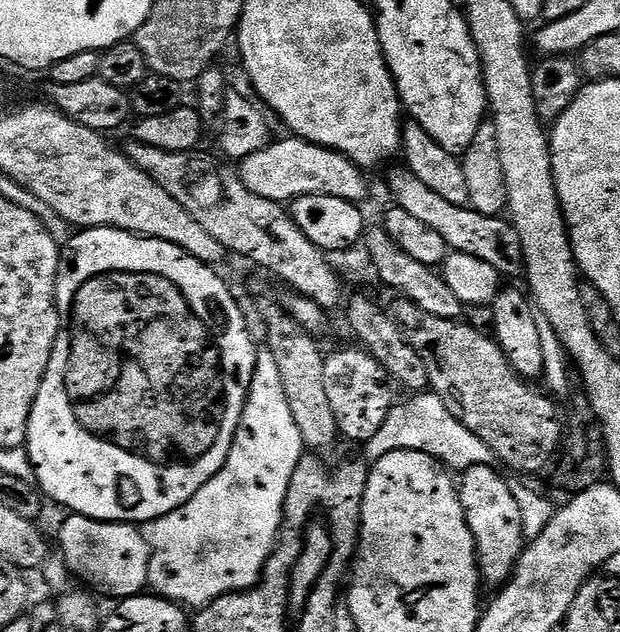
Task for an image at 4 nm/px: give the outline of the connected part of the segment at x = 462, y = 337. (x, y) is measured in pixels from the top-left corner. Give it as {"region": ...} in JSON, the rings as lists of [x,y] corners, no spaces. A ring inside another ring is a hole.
{"region":[[[411,304],[405,307],[405,310],[398,314],[404,339],[408,341],[410,348],[414,348],[414,352],[418,352],[418,356],[422,356],[422,364],[426,364],[428,369],[431,393],[438,395],[446,404],[446,408],[450,408],[452,415],[462,424],[466,424],[466,428],[470,428],[470,432],[474,432],[478,440],[482,440],[493,450],[497,463],[505,462],[510,469],[517,470],[520,474],[540,474],[548,465],[551,467],[562,450],[560,414],[555,406],[557,403],[543,389],[540,391],[536,387],[539,385],[514,372],[495,337],[487,333],[484,335],[482,331],[467,326],[464,320],[446,320],[430,316],[430,312],[422,312],[422,308]]]}

